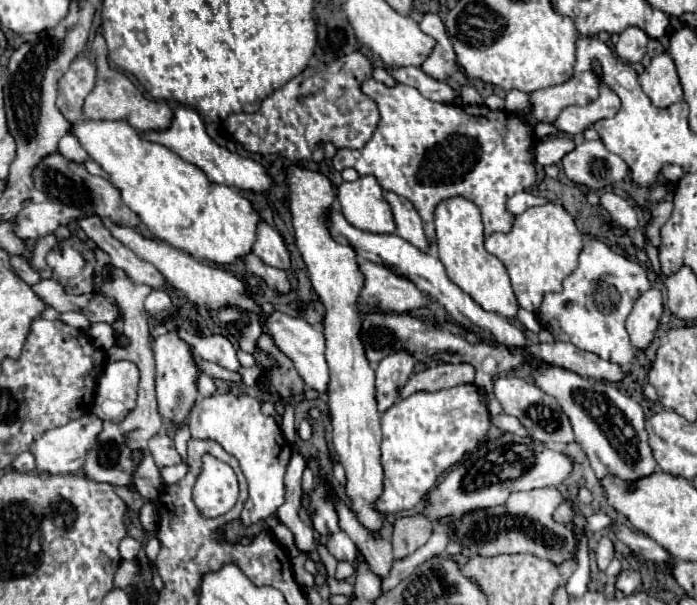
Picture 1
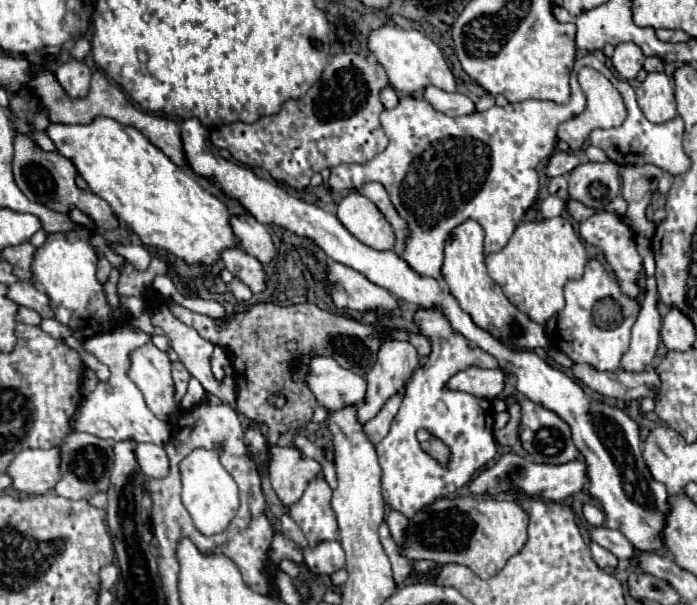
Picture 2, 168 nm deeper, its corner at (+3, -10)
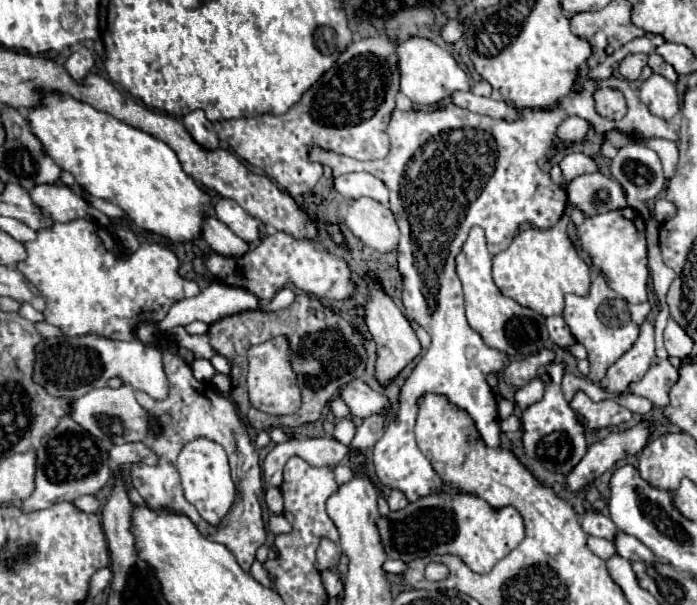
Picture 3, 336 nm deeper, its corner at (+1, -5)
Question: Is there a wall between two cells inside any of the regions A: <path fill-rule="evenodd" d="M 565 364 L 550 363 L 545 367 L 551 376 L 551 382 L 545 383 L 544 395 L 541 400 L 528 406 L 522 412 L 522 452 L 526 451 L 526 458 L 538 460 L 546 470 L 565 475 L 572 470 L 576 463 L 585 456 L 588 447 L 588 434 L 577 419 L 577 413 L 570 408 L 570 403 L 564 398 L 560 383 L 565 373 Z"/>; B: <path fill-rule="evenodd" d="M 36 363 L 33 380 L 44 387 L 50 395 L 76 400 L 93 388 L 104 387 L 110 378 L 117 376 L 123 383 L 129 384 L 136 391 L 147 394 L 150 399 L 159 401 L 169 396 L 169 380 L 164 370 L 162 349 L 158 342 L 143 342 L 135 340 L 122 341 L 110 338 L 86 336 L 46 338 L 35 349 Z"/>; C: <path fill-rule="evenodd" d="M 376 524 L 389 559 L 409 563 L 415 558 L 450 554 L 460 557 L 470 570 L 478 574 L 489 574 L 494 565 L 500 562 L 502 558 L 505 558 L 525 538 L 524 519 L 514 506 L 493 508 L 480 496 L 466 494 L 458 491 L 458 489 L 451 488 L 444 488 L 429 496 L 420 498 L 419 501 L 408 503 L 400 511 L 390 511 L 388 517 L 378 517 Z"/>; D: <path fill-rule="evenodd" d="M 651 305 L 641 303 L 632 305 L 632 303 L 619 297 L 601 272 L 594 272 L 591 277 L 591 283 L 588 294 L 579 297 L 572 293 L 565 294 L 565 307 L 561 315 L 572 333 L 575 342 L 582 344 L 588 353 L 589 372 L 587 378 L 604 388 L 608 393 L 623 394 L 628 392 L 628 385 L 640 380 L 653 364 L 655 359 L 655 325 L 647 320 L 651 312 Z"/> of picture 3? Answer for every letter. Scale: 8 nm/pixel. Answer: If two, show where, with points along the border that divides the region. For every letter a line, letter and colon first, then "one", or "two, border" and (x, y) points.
A: one
B: one
C: one
D: two, border (646, 318), (639, 326), (637, 338), (632, 345), (605, 372), (607, 378), (605, 388)

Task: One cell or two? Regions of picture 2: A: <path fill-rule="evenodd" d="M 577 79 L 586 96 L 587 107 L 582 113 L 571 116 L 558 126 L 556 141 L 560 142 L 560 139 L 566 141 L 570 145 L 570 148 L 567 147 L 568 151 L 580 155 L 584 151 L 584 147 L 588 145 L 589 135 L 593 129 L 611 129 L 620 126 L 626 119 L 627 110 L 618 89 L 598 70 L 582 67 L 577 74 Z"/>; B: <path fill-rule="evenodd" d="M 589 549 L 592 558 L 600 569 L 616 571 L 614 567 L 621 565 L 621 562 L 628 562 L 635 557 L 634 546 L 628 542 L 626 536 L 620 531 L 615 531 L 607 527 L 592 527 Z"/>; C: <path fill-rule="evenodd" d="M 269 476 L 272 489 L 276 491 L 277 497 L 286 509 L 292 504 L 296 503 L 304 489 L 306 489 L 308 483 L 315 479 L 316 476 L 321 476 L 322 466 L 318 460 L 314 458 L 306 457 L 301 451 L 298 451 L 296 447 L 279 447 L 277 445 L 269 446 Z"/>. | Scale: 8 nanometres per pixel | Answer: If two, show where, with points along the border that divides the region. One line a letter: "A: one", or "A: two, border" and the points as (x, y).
A: one
B: two, border (590, 542), (597, 542), (621, 561)
C: one

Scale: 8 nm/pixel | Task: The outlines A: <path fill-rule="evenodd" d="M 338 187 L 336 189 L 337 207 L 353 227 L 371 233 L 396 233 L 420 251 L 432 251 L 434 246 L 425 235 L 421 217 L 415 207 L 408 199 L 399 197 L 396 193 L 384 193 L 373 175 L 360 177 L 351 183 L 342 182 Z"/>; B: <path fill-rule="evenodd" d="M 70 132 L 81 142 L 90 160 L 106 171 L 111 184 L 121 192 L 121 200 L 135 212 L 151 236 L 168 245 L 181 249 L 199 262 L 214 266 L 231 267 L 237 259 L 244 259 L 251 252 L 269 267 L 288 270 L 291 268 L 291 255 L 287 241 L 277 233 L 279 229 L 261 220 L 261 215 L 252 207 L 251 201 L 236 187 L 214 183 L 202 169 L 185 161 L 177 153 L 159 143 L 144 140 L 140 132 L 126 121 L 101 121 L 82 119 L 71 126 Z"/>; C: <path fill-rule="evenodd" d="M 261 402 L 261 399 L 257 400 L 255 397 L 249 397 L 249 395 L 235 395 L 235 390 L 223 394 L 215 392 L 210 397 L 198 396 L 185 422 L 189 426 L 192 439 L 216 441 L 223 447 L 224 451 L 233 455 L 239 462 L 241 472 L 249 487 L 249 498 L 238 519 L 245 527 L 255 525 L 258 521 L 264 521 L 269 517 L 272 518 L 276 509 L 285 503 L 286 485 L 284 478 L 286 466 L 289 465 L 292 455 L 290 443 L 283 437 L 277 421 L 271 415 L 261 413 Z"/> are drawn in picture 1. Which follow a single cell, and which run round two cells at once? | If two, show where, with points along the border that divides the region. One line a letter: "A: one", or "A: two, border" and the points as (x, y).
A: two, border (385, 193), (384, 199), (391, 209), (396, 232)
B: two, border (262, 221), (256, 227), (256, 238), (253, 241), (252, 251)
C: one

